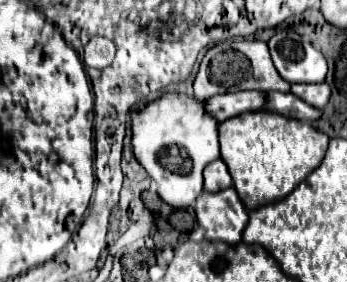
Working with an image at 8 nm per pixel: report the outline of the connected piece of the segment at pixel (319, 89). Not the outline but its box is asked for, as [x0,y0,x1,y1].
[291,82,331,108]

